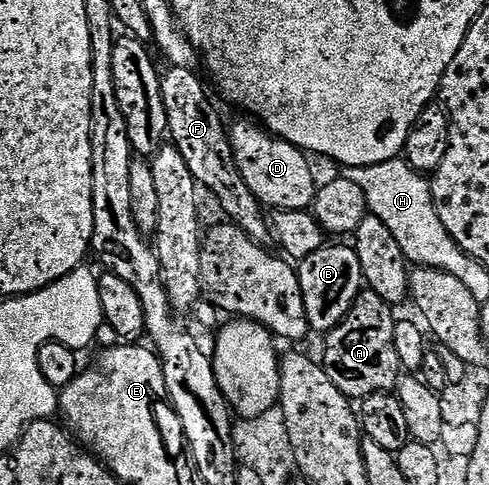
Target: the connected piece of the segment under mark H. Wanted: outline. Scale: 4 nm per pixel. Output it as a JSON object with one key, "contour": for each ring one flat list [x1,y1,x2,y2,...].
{"contour":[[395,158,367,168,345,169,344,176,364,190,369,215,380,218,380,222,392,230,396,242,400,242,400,250,404,250,411,265,423,268,447,267,446,244,451,243,451,238,448,230,444,230,444,222,440,222,440,214,436,214,430,180,423,173,417,172,405,159]]}

